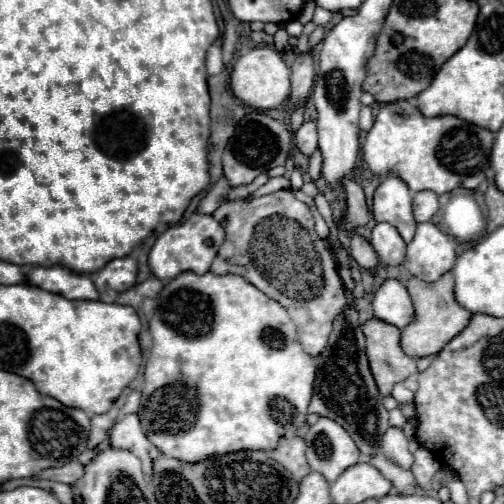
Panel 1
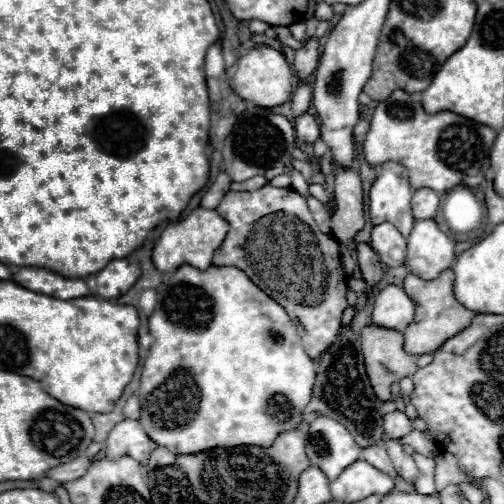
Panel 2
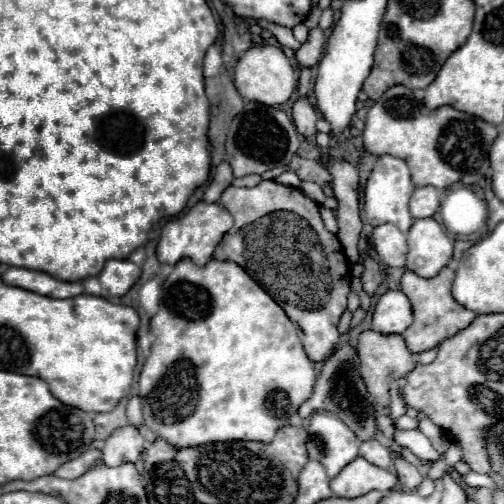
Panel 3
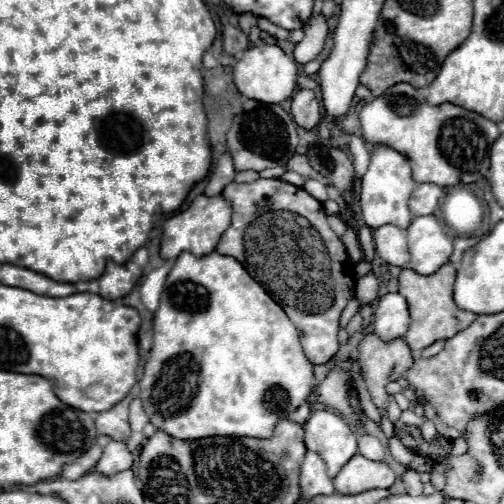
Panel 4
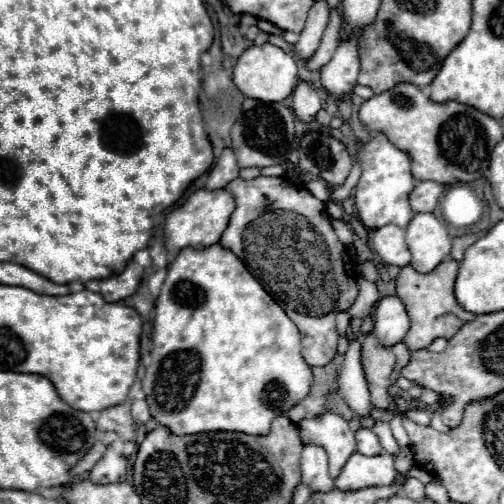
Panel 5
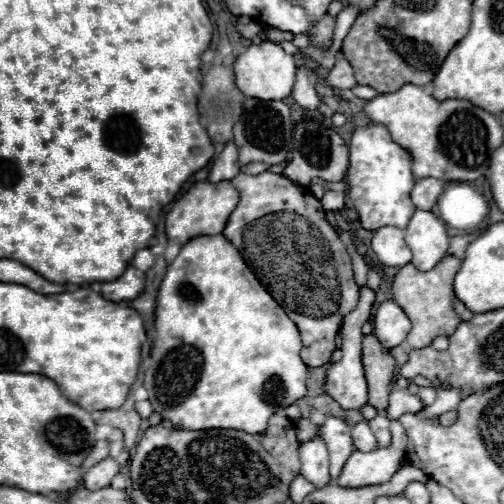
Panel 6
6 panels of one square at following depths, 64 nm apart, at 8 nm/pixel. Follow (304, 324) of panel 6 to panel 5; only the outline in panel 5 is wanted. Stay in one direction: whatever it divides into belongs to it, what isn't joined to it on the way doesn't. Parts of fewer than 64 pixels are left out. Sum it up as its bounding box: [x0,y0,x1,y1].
[220,176,358,366]

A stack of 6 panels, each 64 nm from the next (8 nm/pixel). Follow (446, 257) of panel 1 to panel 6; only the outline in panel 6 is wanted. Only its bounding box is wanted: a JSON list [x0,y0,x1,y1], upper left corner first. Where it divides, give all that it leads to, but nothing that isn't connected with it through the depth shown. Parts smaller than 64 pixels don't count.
[406,210,448,270]

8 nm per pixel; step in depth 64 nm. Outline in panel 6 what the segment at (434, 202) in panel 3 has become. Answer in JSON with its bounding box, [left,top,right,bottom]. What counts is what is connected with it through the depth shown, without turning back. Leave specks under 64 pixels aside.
[412,178,444,210]

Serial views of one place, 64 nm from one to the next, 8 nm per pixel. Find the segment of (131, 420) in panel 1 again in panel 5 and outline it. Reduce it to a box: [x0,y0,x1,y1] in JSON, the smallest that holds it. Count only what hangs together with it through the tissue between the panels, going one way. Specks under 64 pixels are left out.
[88,448,128,484]

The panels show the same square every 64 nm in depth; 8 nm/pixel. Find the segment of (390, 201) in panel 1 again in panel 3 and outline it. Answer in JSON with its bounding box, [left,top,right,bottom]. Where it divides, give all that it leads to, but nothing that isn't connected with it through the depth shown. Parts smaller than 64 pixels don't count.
[364,154,414,232]

